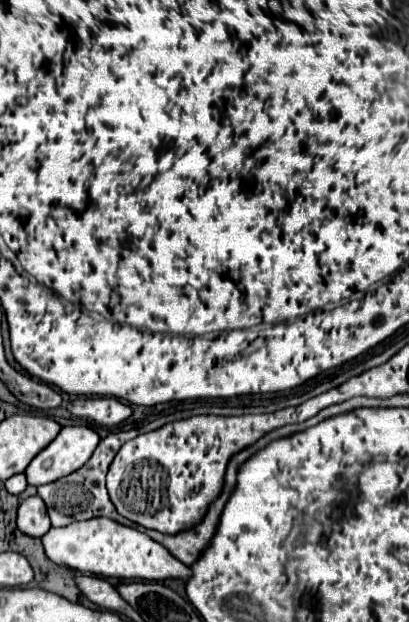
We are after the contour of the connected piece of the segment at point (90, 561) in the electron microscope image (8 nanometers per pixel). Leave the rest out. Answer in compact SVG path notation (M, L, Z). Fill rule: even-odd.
M96 517L90 521L70 523L68 527L52 527L44 537L44 551L56 565L70 567L82 575L94 577L116 577L116 579L188 579L192 575L190 567L180 563L168 549L152 541L146 533L124 527L112 519Z

